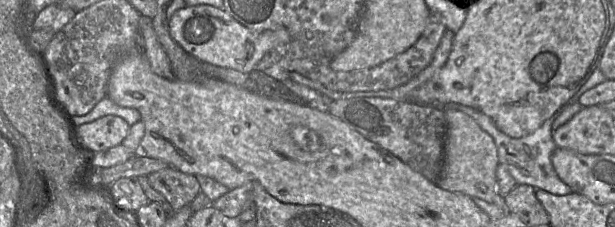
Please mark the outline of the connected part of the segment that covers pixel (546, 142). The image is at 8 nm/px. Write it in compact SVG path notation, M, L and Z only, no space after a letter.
M448 104L440 107L459 110L469 115L493 138L498 151L498 166L503 165L513 176L517 185L530 185L535 189L542 189L555 195L568 195L572 192L571 188L558 177L551 161L552 154L557 148L552 137L552 123L559 113L555 113L527 136L512 138L500 131L488 115L476 108L462 104Z

